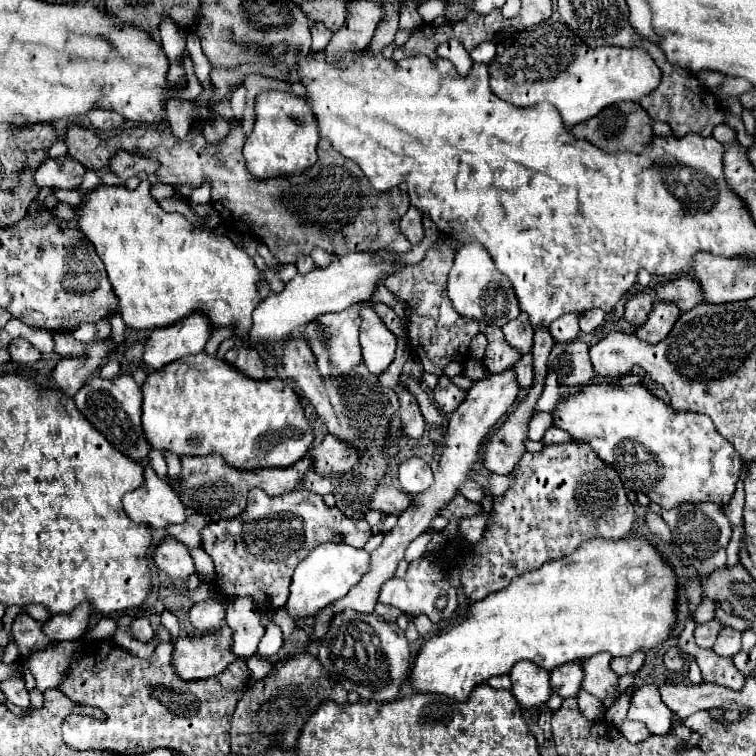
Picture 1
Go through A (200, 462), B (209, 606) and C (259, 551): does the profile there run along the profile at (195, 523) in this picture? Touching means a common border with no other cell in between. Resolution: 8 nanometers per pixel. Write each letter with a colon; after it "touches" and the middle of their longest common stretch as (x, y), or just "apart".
A: touches (200, 514)
B: apart
C: touches (201, 532)

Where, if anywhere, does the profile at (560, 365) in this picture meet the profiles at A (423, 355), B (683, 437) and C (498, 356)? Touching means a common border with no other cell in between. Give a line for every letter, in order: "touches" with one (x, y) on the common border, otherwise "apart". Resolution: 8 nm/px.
A: apart
B: touches (582, 387)
C: apart

